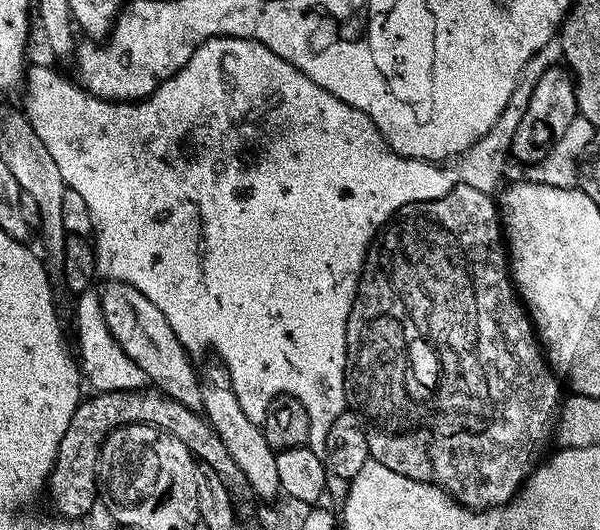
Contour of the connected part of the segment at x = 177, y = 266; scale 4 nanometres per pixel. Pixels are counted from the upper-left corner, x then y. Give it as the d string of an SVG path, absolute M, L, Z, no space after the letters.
M243 37L210 38L198 46L192 59L188 59L183 69L173 73L168 80L156 87L154 93L142 98L141 101L105 101L103 97L92 97L73 80L70 82L68 78L61 77L56 70L49 69L46 65L31 64L24 73L24 86L26 85L24 111L32 127L45 141L59 163L67 188L74 189L83 196L94 216L98 273L111 281L128 283L136 287L136 291L152 299L152 303L160 307L164 319L168 319L172 331L188 351L206 349L209 345L218 349L219 355L222 356L221 368L228 374L229 387L236 395L236 399L240 399L240 407L244 407L244 415L248 415L252 423L262 424L272 398L285 395L300 399L300 403L304 403L304 411L308 411L310 416L308 448L325 458L328 431L331 430L336 417L342 414L348 405L346 328L354 296L358 293L362 266L366 263L371 245L386 222L409 201L440 199L448 195L452 187L461 184L474 185L477 189L487 191L493 190L493 185L498 181L498 165L494 162L494 157L502 157L505 153L507 156L511 152L514 136L520 127L520 119L528 107L528 99L532 99L532 91L538 77L543 69L553 66L557 62L554 60L561 57L562 43L558 39L549 41L539 53L534 54L533 59L526 64L522 78L516 83L516 91L512 91L512 99L508 99L508 107L504 107L492 131L478 140L476 153L482 156L482 161L463 160L458 163L463 165L458 165L455 169L446 169L450 167L395 152L393 146L382 137L382 132L374 126L372 119L364 115L364 111L336 99L336 95L312 83L308 75L292 67L292 63L280 59L280 55L276 55L259 41L249 41Z

